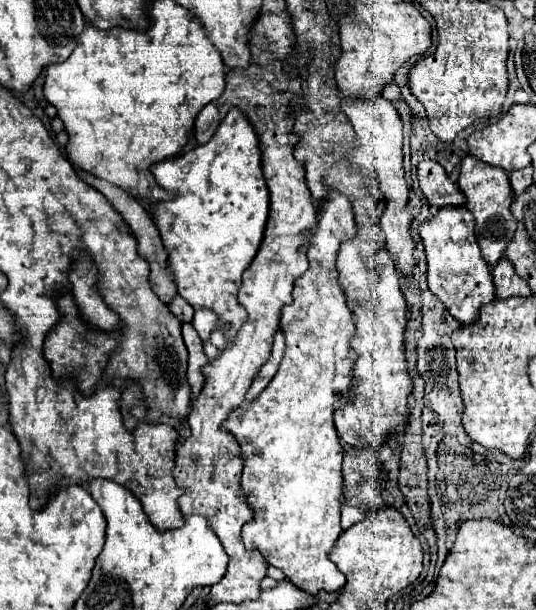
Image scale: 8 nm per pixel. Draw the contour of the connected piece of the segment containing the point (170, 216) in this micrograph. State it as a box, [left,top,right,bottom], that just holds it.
[150,109,268,341]

